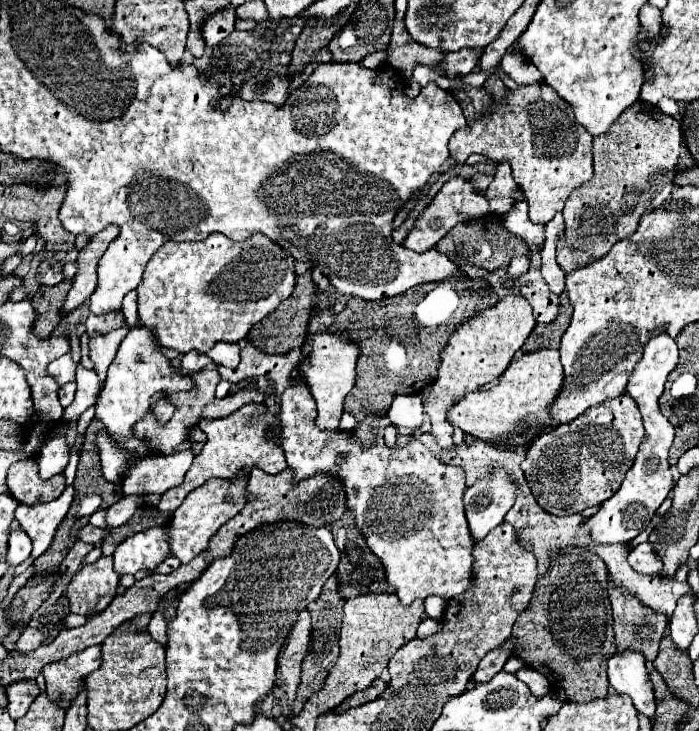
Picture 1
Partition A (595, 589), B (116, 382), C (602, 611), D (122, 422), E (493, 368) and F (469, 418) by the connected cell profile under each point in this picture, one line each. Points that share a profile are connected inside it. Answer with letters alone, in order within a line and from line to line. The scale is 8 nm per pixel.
A C
B D
E
F

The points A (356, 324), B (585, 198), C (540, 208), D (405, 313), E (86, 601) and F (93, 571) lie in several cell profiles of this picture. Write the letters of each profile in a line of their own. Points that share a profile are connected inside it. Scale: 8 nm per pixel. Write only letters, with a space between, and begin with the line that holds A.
A D
B
C
E F

